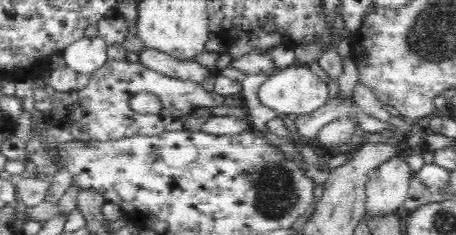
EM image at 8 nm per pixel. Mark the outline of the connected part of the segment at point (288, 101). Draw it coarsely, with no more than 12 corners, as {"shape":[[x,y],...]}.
{"shape":[[296,64],[269,76],[257,97],[281,115],[327,105],[328,87]]}

